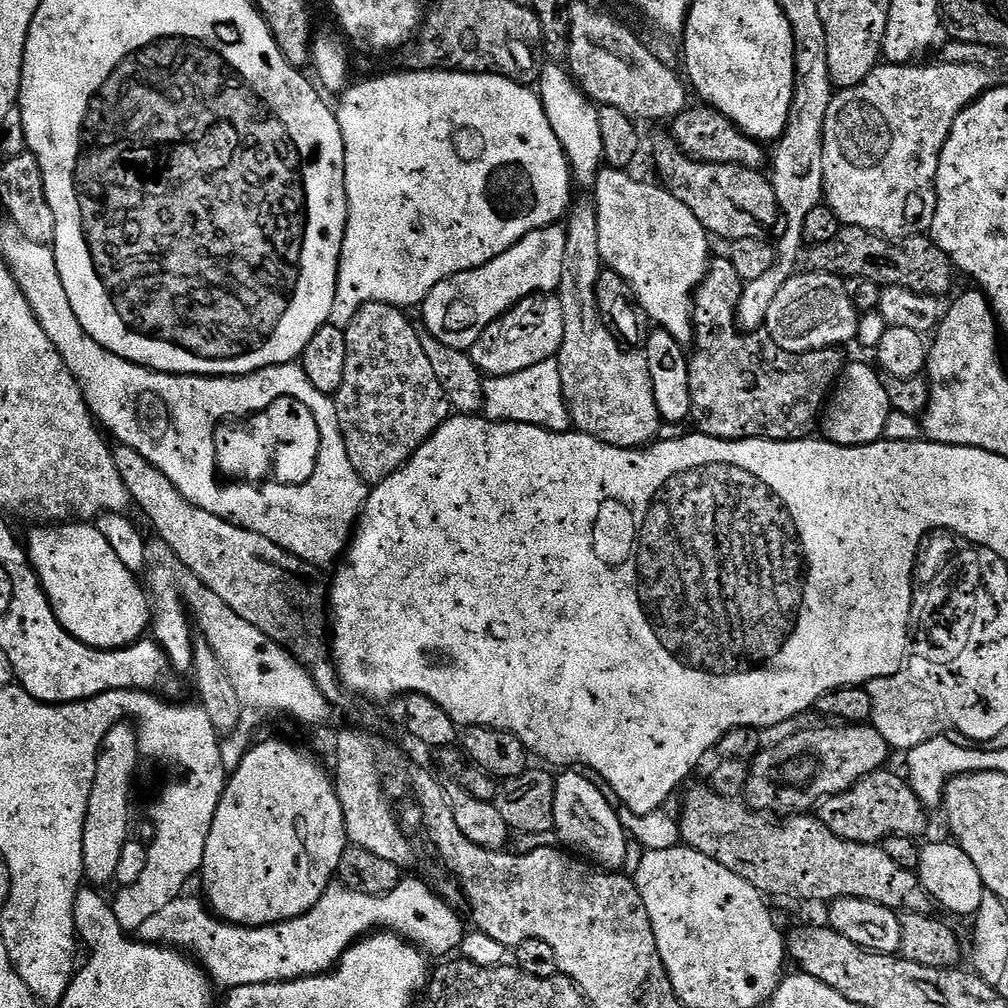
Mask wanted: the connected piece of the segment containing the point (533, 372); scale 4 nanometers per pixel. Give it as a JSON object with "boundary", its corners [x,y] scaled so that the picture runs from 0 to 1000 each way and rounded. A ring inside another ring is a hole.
{"boundary":[[[555,356],[534,359],[534,363],[526,363],[526,367],[518,367],[514,371],[481,376],[479,412],[486,417],[525,421],[547,429],[564,428],[568,420],[558,391]]]}

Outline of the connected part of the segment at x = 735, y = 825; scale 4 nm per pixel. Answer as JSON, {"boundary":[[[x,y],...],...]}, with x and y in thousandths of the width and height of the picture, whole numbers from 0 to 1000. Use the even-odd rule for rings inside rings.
{"boundary":[[[705,780],[687,782],[679,790],[679,807],[674,807],[675,831],[682,840],[700,847],[701,851],[720,859],[756,885],[759,890],[783,889],[786,893],[817,893],[831,891],[855,891],[859,895],[871,895],[890,906],[910,905],[922,907],[927,894],[913,877],[912,868],[885,855],[873,839],[852,837],[839,831],[831,831],[806,808],[772,810],[765,806],[749,806],[737,793],[725,794],[712,788]]]}

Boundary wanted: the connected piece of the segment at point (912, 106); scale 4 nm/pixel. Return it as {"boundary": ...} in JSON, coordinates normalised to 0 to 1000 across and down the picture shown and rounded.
{"boundary":[[[874,63],[858,79],[846,87],[830,90],[823,101],[823,109],[819,113],[817,126],[817,198],[821,205],[831,212],[834,223],[842,226],[858,226],[860,230],[868,230],[880,238],[896,240],[901,234],[911,234],[920,231],[927,220],[929,211],[929,178],[931,177],[931,161],[935,157],[935,149],[938,137],[942,137],[942,129],[954,113],[954,109],[961,107],[975,91],[985,86],[985,72],[979,67],[962,65],[961,63],[917,63],[909,67],[905,63]]]}

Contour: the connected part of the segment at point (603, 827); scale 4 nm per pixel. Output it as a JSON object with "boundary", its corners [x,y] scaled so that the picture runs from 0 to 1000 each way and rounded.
{"boundary":[[[560,764],[552,770],[549,824],[555,836],[576,852],[585,854],[598,864],[618,862],[623,851],[623,826],[614,813],[606,793],[583,772],[571,764]]]}

